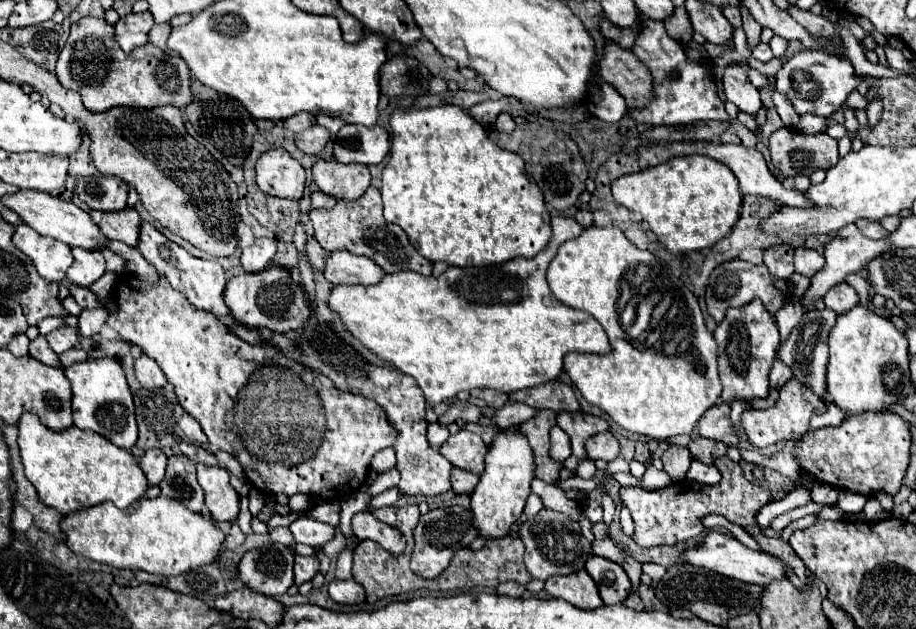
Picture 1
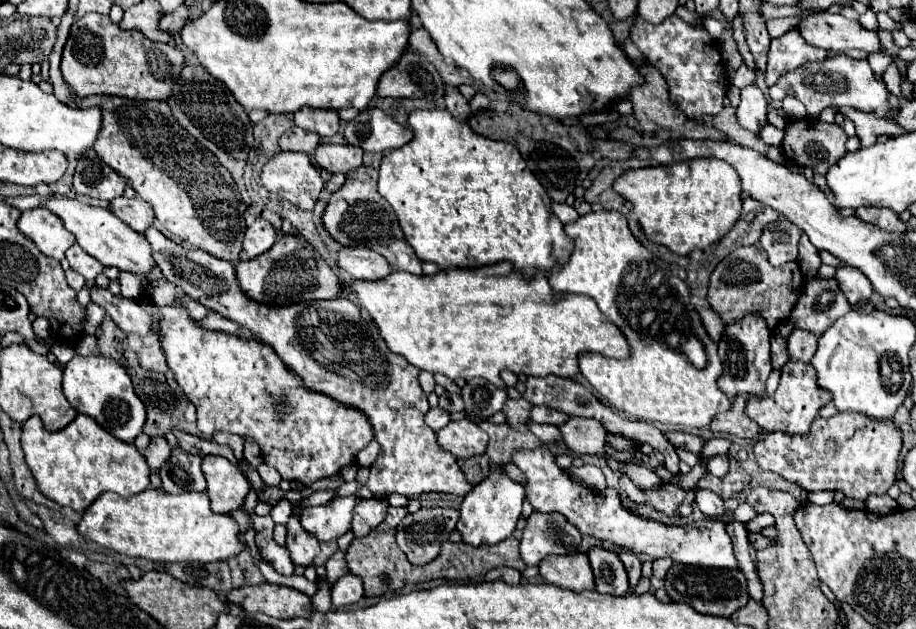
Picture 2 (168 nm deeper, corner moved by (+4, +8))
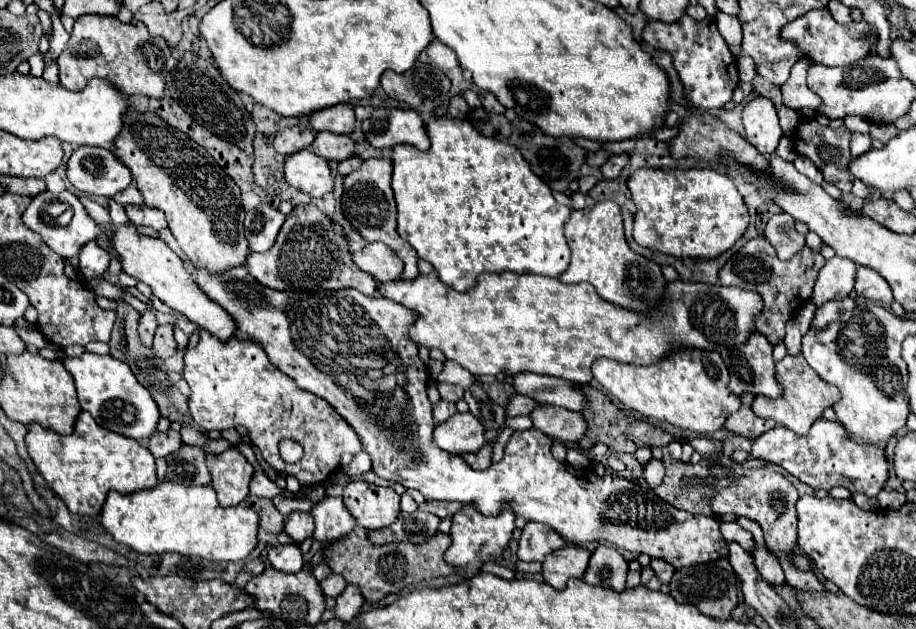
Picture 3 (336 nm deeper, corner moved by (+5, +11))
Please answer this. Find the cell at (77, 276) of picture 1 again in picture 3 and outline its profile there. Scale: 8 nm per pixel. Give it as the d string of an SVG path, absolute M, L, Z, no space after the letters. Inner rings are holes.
M89 241L79 251L79 271L83 277L91 279L101 275L109 267L109 253L97 245L97 241Z

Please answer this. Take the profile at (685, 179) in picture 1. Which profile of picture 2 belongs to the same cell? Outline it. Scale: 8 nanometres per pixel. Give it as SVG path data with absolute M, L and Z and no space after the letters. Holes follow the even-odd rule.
M694 158L668 166L628 170L614 182L614 190L632 202L646 238L654 244L666 246L670 252L680 256L688 256L694 248L704 250L706 246L720 242L734 228L742 212L742 188L738 182L738 174L730 170L730 164L714 158Z

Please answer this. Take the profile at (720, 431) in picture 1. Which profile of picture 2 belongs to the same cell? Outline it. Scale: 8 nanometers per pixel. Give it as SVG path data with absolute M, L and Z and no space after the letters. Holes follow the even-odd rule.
M736 396L734 402L732 402L732 408L728 412L724 412L724 414L718 414L712 420L710 430L712 432L736 434L738 438L746 438L746 440L752 440L758 434L762 434L764 430L744 414L744 406L746 406L746 398Z

